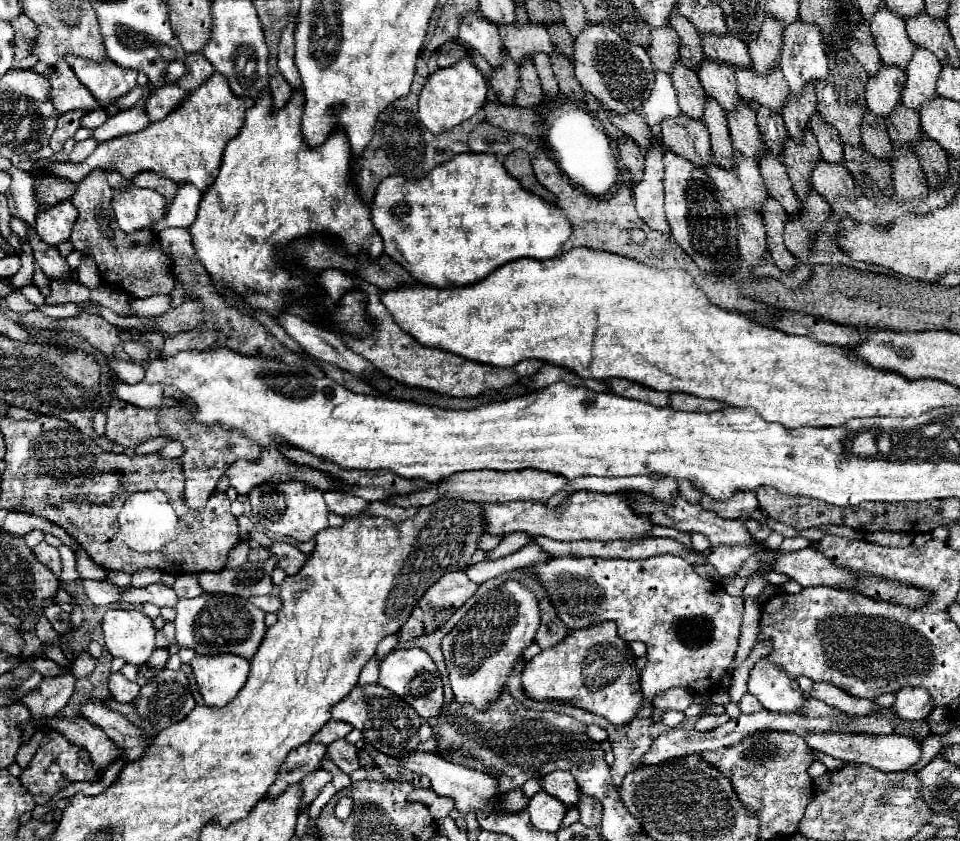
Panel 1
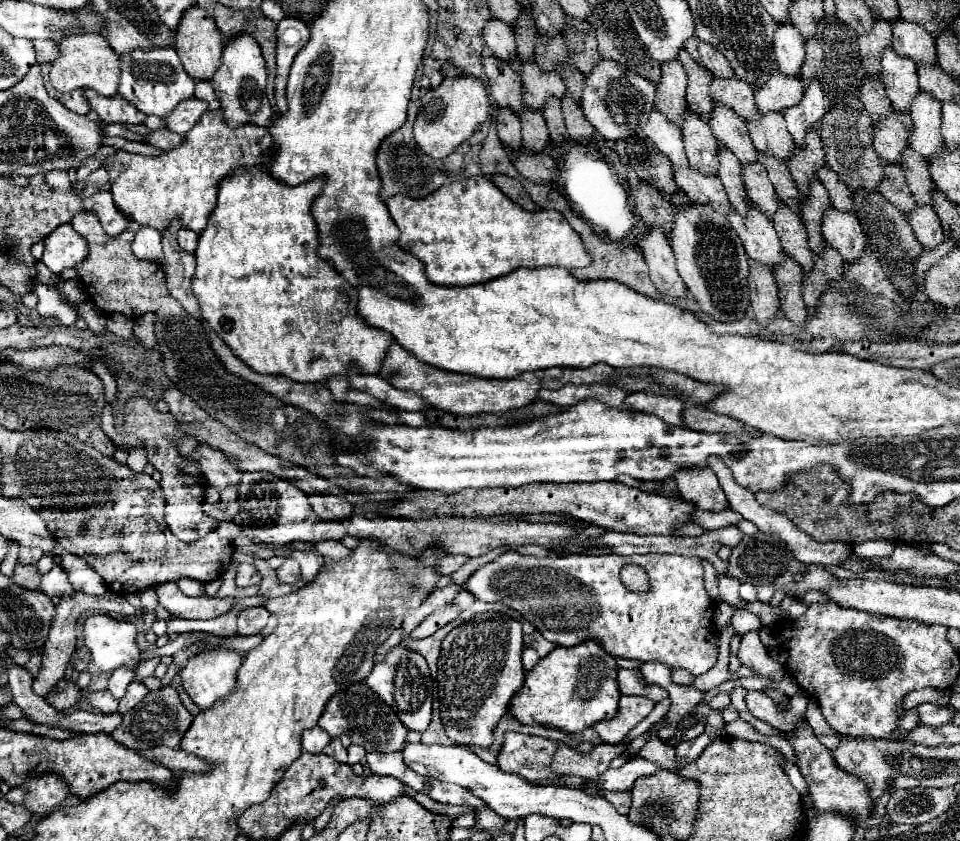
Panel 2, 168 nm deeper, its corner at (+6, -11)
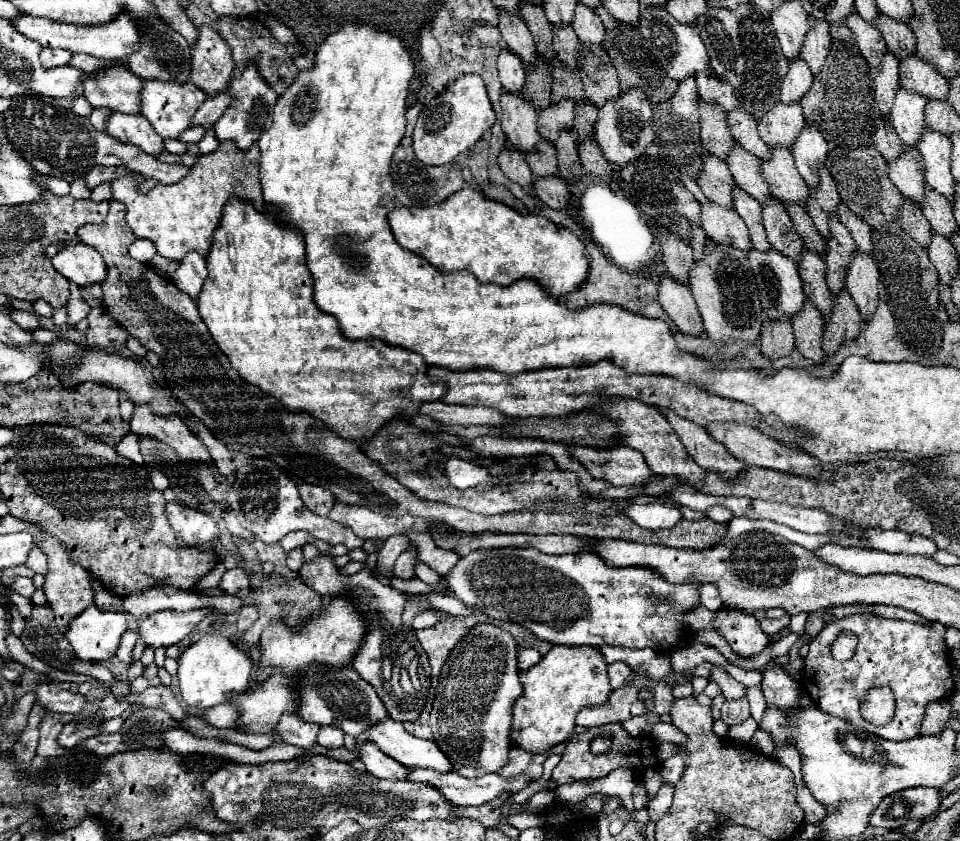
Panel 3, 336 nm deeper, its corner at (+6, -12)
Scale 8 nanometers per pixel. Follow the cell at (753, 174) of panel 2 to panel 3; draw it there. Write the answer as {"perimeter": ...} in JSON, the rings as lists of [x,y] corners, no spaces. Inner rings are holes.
{"perimeter":[[[772,195],[768,197],[766,203],[762,203],[762,223],[768,233],[770,245],[774,249],[782,251],[784,255],[788,255],[790,259],[794,259],[794,263],[796,263],[800,259],[802,239],[798,237],[784,205]]]}

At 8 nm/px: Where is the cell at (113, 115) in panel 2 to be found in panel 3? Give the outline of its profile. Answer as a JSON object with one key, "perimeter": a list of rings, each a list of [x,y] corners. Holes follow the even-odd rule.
{"perimeter":[[[112,111],[106,119],[106,133],[120,141],[138,145],[150,155],[158,155],[164,151],[162,137],[154,133],[154,127],[148,119],[144,119],[144,115],[126,115],[120,111]]]}

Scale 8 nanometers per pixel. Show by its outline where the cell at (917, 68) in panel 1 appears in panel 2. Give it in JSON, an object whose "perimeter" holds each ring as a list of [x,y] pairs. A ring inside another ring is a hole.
{"perimeter":[[[920,92],[912,102],[910,116],[914,130],[910,132],[910,148],[928,162],[932,162],[944,146],[944,138],[940,132],[940,106],[942,104],[938,104],[938,100],[934,100],[926,92]]]}

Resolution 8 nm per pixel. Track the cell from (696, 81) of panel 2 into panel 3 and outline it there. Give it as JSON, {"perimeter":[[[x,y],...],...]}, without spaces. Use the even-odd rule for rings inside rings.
{"perimeter":[[[698,97],[698,109],[700,112],[700,137],[704,150],[718,155],[720,159],[726,159],[734,139],[730,135],[726,113],[718,103],[710,103]]]}

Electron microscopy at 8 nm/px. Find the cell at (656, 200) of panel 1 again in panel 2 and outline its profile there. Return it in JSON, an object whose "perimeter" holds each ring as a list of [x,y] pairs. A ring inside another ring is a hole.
{"perimeter":[[[652,228],[648,234],[638,238],[638,248],[646,258],[654,286],[670,298],[684,300],[688,296],[688,288],[676,270],[674,252],[668,238],[658,228]]]}

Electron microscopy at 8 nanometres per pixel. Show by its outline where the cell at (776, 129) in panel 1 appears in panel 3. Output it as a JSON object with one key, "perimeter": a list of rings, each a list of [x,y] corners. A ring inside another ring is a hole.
{"perimeter":[[[784,201],[784,207],[786,207],[786,211],[788,211],[788,215],[790,215],[792,223],[794,223],[794,227],[798,229],[798,235],[802,237],[804,245],[810,247],[812,251],[824,255],[824,239],[816,231],[816,227],[814,227],[808,211],[804,209],[804,205],[798,205],[798,203],[792,203],[792,201]]]}

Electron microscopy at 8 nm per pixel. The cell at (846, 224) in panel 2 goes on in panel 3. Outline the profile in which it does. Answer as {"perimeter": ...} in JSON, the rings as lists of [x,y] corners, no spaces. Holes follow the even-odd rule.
{"perimeter":[[[856,251],[850,257],[846,267],[846,289],[854,297],[864,319],[870,319],[878,299],[878,267],[874,259],[862,251]]]}

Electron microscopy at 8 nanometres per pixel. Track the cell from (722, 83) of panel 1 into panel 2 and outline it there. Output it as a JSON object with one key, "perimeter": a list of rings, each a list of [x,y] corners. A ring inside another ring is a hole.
{"perimeter":[[[714,104],[714,112],[708,118],[708,126],[712,128],[712,134],[720,142],[720,146],[726,146],[740,162],[740,166],[746,166],[746,162],[756,162],[756,148],[750,142],[748,126],[742,118],[736,116],[734,110]]]}

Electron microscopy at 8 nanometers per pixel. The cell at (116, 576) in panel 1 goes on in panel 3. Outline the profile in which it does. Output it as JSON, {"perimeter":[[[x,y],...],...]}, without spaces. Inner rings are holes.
{"perimeter":[[[164,609],[148,615],[140,623],[140,637],[150,647],[168,647],[182,641],[196,623],[200,623],[206,617],[212,617],[214,609],[190,609],[190,611],[174,611]]]}

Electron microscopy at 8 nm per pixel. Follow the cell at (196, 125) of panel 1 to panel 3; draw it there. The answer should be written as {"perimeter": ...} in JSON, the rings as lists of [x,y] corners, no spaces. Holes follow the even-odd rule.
{"perimeter":[[[222,141],[220,147],[208,155],[198,155],[196,163],[190,167],[186,179],[166,185],[156,181],[156,185],[142,195],[140,185],[146,181],[142,173],[128,171],[124,177],[114,179],[112,199],[126,205],[126,223],[132,227],[136,237],[150,239],[158,253],[166,259],[180,261],[186,251],[194,249],[206,257],[212,241],[212,231],[218,227],[222,207],[230,197],[248,199],[256,209],[264,207],[262,185],[260,185],[260,147],[254,143],[248,151],[242,151],[232,141]]]}

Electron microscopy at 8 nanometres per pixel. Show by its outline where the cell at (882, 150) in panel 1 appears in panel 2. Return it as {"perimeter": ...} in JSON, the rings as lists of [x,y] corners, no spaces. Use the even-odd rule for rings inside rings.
{"perimeter":[[[886,164],[884,166],[884,174],[886,174],[886,178],[880,182],[880,190],[878,192],[882,192],[884,198],[888,202],[892,202],[904,216],[908,216],[916,208],[916,202],[912,198],[912,192],[908,190],[906,178],[904,178],[900,166]]]}

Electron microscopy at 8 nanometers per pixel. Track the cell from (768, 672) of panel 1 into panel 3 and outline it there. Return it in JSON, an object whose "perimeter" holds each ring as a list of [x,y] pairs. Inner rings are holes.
{"perimeter":[[[720,609],[714,619],[714,627],[720,629],[724,639],[730,643],[732,651],[742,657],[756,657],[762,649],[770,645],[770,637],[762,633],[754,615],[734,613]]]}

